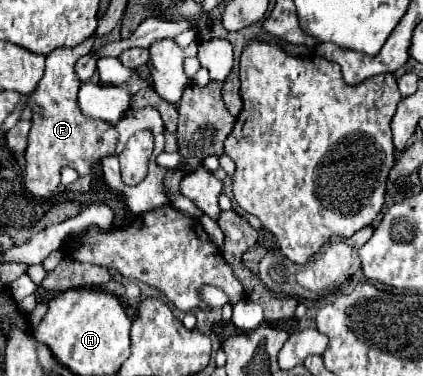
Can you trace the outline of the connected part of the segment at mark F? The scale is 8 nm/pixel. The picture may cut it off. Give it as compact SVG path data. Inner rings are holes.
M88 38L86 42L82 42L80 46L74 48L56 48L54 52L50 52L46 56L46 74L44 78L38 82L32 98L30 98L30 106L34 110L32 114L32 128L28 134L28 148L26 148L26 190L38 198L48 198L60 184L60 170L64 166L74 168L80 176L90 174L92 166L98 164L102 158L114 154L116 142L118 142L118 132L114 130L114 126L110 126L108 122L98 122L96 118L84 118L84 114L78 110L78 90L80 90L80 80L74 72L74 64L80 56L88 54L92 50L92 38Z

